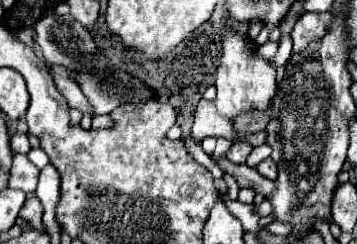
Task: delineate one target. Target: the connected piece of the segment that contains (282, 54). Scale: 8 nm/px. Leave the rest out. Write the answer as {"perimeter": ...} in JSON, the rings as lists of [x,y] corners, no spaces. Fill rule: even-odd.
{"perimeter":[[[290,36],[281,38],[279,42],[279,48],[273,58],[270,58],[270,62],[275,66],[276,69],[284,67],[286,62],[289,60],[293,51],[293,43]]]}

